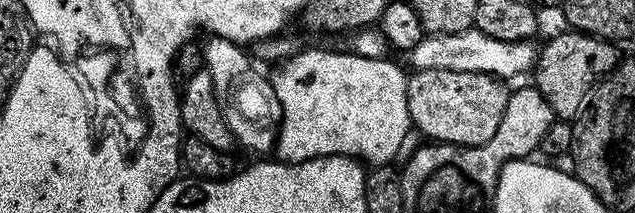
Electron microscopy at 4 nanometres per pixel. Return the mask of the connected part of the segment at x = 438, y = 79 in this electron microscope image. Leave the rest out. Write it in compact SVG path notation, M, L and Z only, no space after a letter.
M414 70L406 81L411 125L423 137L439 144L475 148L487 144L504 118L510 92L497 76L464 70Z

